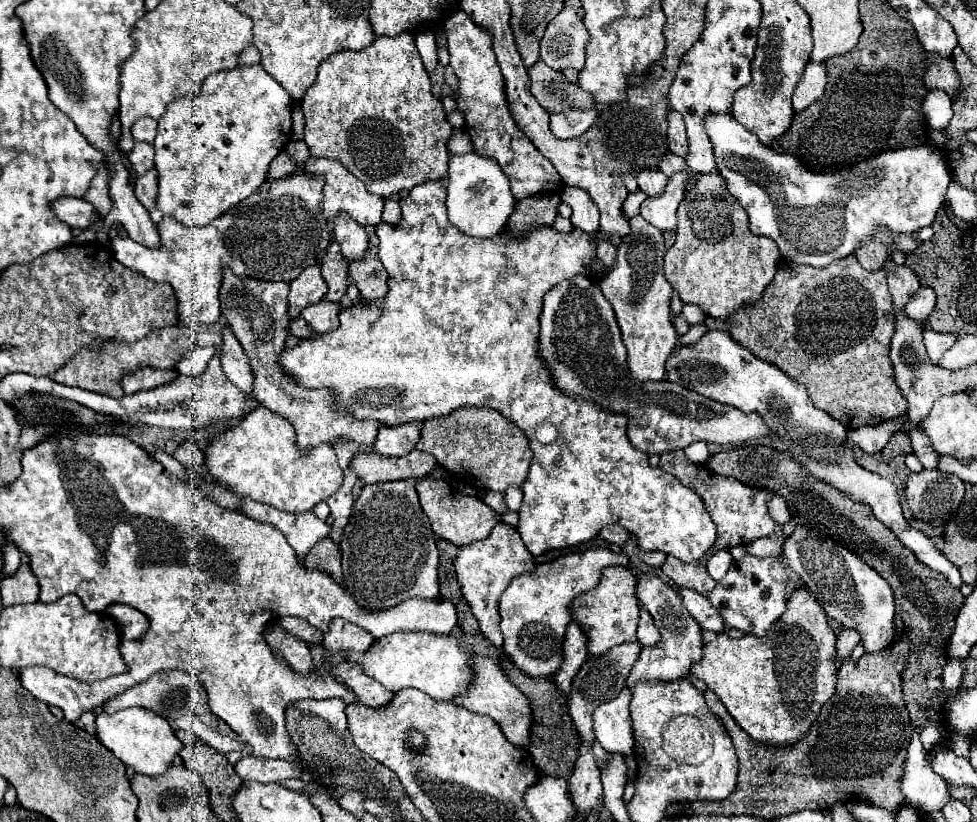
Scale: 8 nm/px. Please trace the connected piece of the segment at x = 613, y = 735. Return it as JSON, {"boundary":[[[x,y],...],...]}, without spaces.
{"boundary":[[[625,688],[615,700],[601,704],[593,712],[595,738],[609,752],[629,756],[633,752],[633,728],[629,716],[631,692]]]}

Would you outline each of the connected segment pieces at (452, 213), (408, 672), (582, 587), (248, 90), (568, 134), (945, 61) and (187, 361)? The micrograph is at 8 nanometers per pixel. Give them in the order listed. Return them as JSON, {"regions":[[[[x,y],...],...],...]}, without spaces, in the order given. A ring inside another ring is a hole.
{"regions":[[[[467,152],[451,156],[447,186],[447,216],[449,222],[471,238],[495,238],[503,232],[509,216],[515,212],[515,196],[509,190],[509,180],[493,158]]],[[[395,632],[375,640],[365,652],[347,650],[347,662],[359,662],[361,670],[375,678],[379,684],[391,692],[403,688],[419,688],[435,700],[451,700],[453,696],[467,690],[471,680],[471,670],[467,666],[467,656],[473,650],[465,648],[451,636],[439,636],[429,632]]],[[[591,548],[587,552],[571,552],[565,554],[561,558],[555,558],[551,562],[539,564],[537,570],[533,574],[521,574],[515,576],[513,582],[509,584],[509,588],[501,594],[499,598],[499,614],[501,614],[501,632],[503,632],[503,650],[505,654],[513,660],[513,664],[535,678],[545,678],[551,676],[557,666],[561,664],[561,646],[563,646],[563,636],[565,636],[565,628],[571,622],[571,600],[581,594],[591,590],[593,586],[597,586],[599,582],[599,574],[605,566],[611,564],[621,564],[627,566],[629,558],[623,552],[611,552],[609,548]]],[[[259,64],[235,66],[233,70],[211,74],[205,78],[197,96],[173,100],[159,120],[155,138],[159,194],[157,206],[149,212],[153,224],[157,225],[169,216],[187,226],[205,226],[243,198],[251,196],[265,182],[271,160],[291,140],[291,104],[289,92]]],[[[595,108],[591,110],[571,110],[567,114],[551,114],[549,116],[550,128],[562,140],[577,138],[587,128],[591,128],[597,122],[599,112]]],[[[927,56],[927,72],[925,72],[925,84],[927,88],[939,88],[945,90],[949,96],[953,96],[959,88],[959,76],[953,70],[953,62],[951,58],[939,58],[939,56]]],[[[199,348],[190,350],[189,354],[181,360],[181,364],[177,364],[179,374],[187,374],[187,376],[201,376],[207,367],[209,360],[215,354],[215,348]]]]}

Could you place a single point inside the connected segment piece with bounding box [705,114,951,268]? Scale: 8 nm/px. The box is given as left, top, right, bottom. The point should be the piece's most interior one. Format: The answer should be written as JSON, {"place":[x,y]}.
{"place":[815,217]}

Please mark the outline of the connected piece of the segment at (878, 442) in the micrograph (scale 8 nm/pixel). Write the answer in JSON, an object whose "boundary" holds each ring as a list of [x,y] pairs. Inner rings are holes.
{"boundary":[[[897,416],[893,420],[885,420],[877,426],[861,426],[861,428],[849,430],[847,440],[849,440],[849,444],[857,444],[867,454],[875,454],[885,448],[885,444],[897,430],[903,428],[903,422],[905,422],[905,416]]]}

